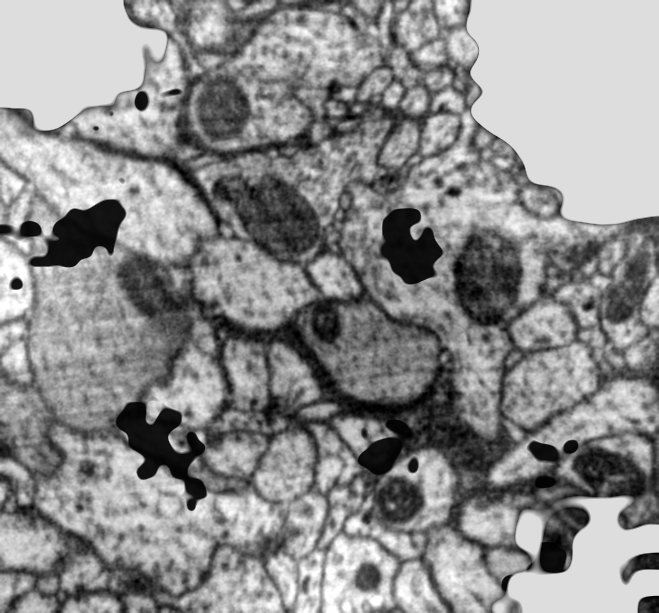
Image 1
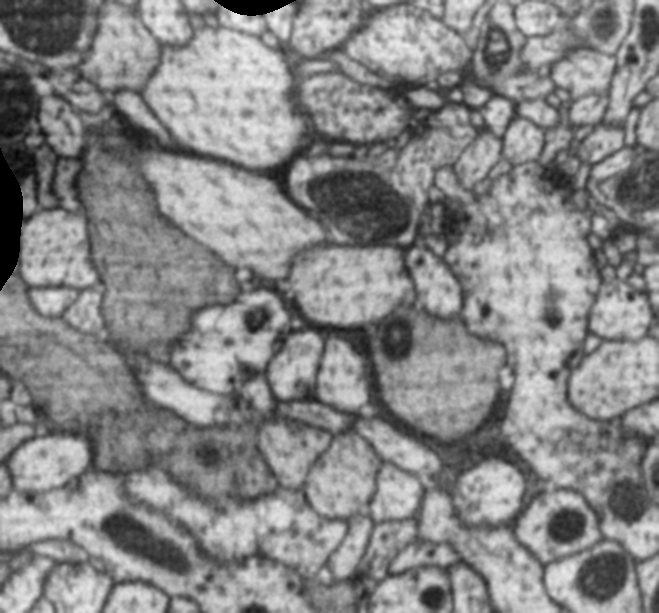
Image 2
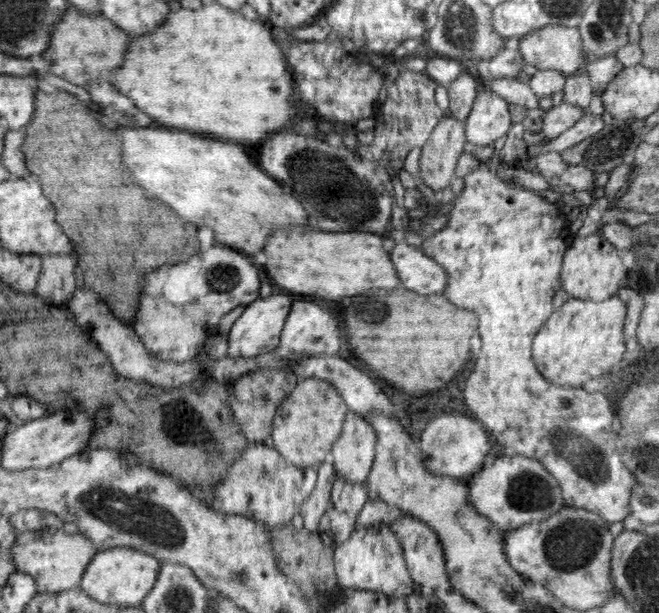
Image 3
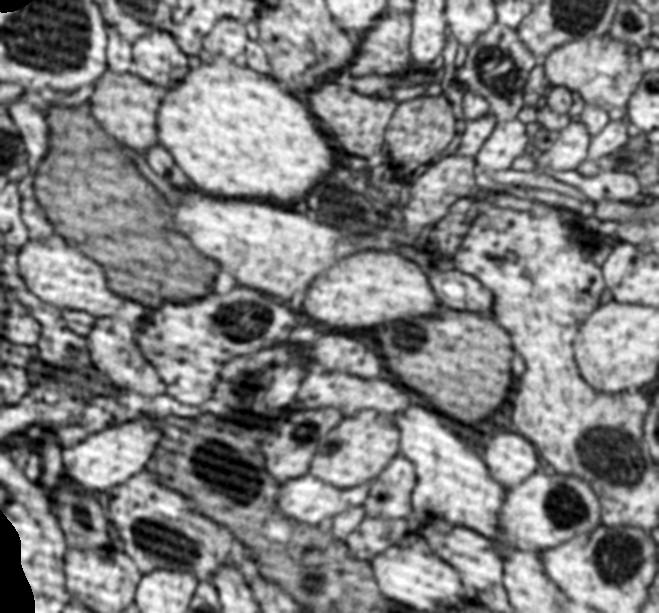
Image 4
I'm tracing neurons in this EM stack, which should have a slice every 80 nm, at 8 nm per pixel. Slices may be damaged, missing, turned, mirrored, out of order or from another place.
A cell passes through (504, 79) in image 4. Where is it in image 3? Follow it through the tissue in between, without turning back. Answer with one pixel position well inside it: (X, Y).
(464, 32)

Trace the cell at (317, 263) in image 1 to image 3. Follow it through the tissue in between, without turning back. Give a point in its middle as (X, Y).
(419, 273)

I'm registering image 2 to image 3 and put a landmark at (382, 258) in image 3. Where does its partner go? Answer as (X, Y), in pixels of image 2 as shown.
(409, 273)

